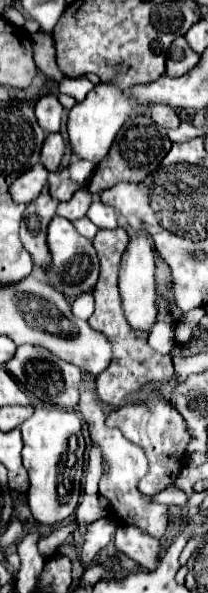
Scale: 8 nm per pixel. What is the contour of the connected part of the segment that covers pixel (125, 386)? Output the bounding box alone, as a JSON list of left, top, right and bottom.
[89,229,171,407]

